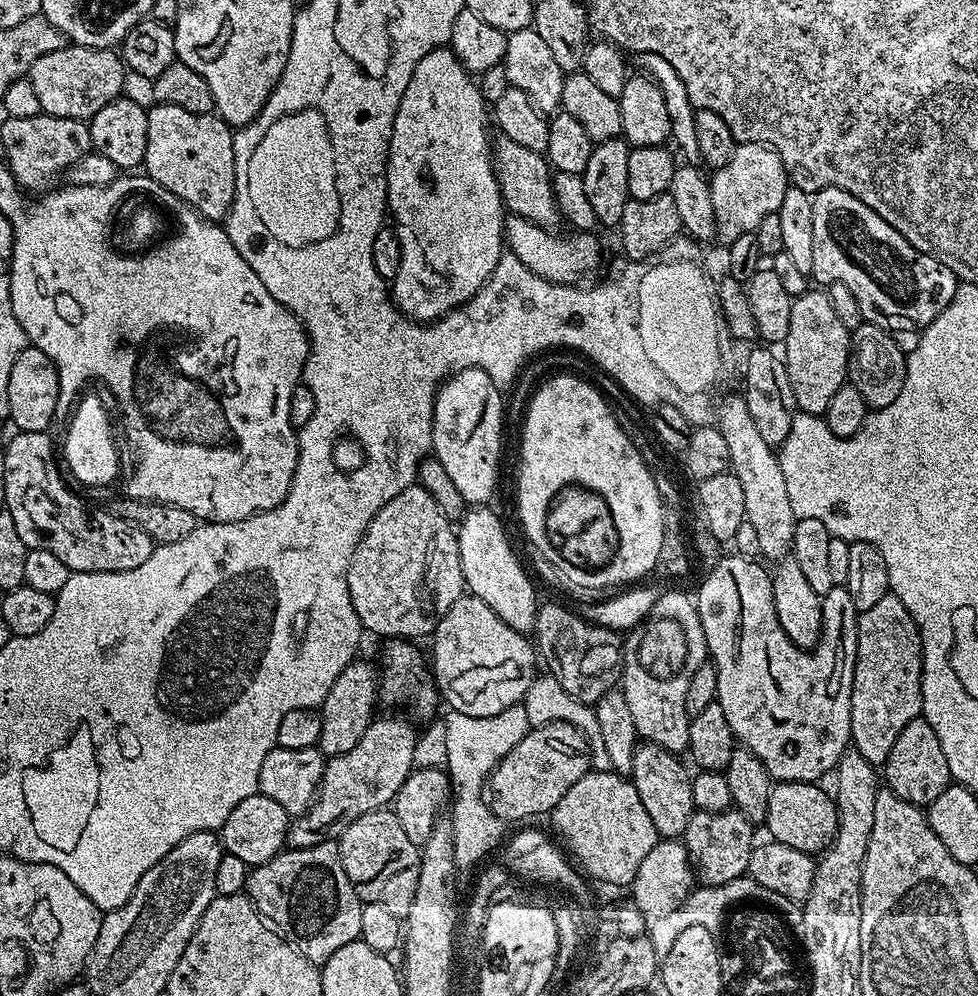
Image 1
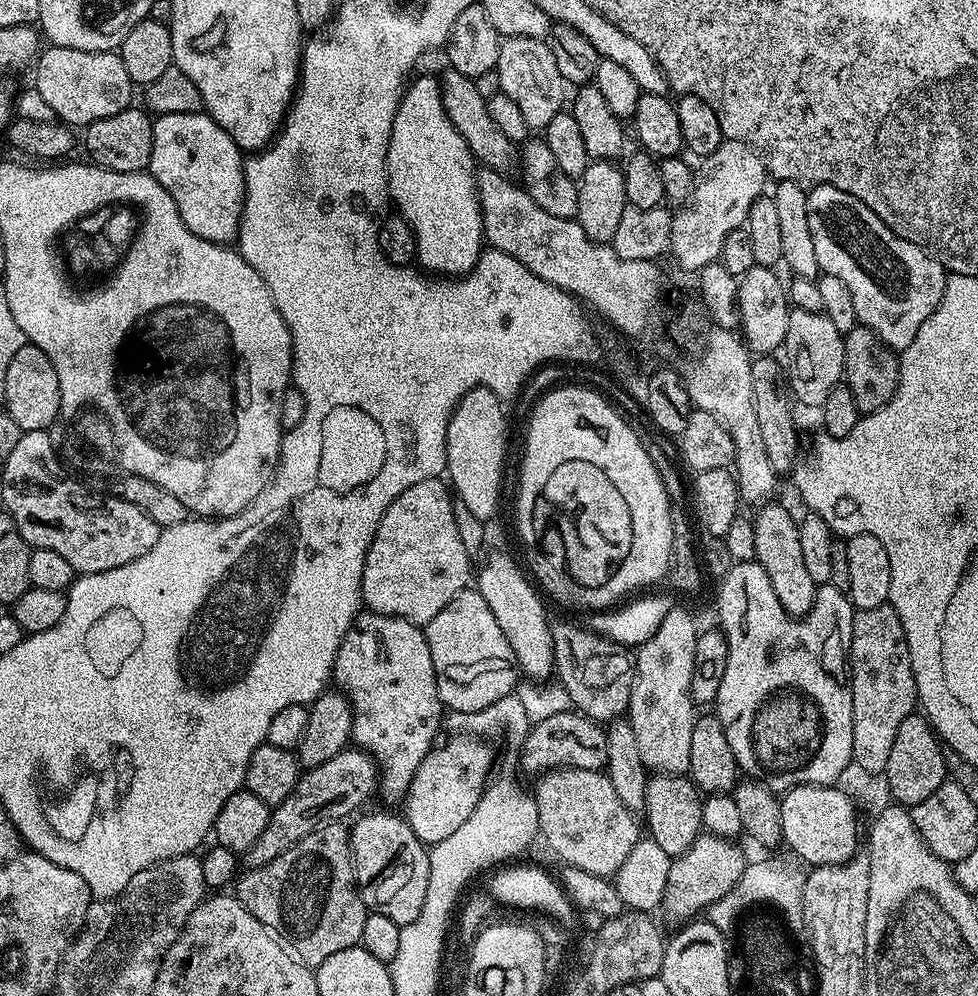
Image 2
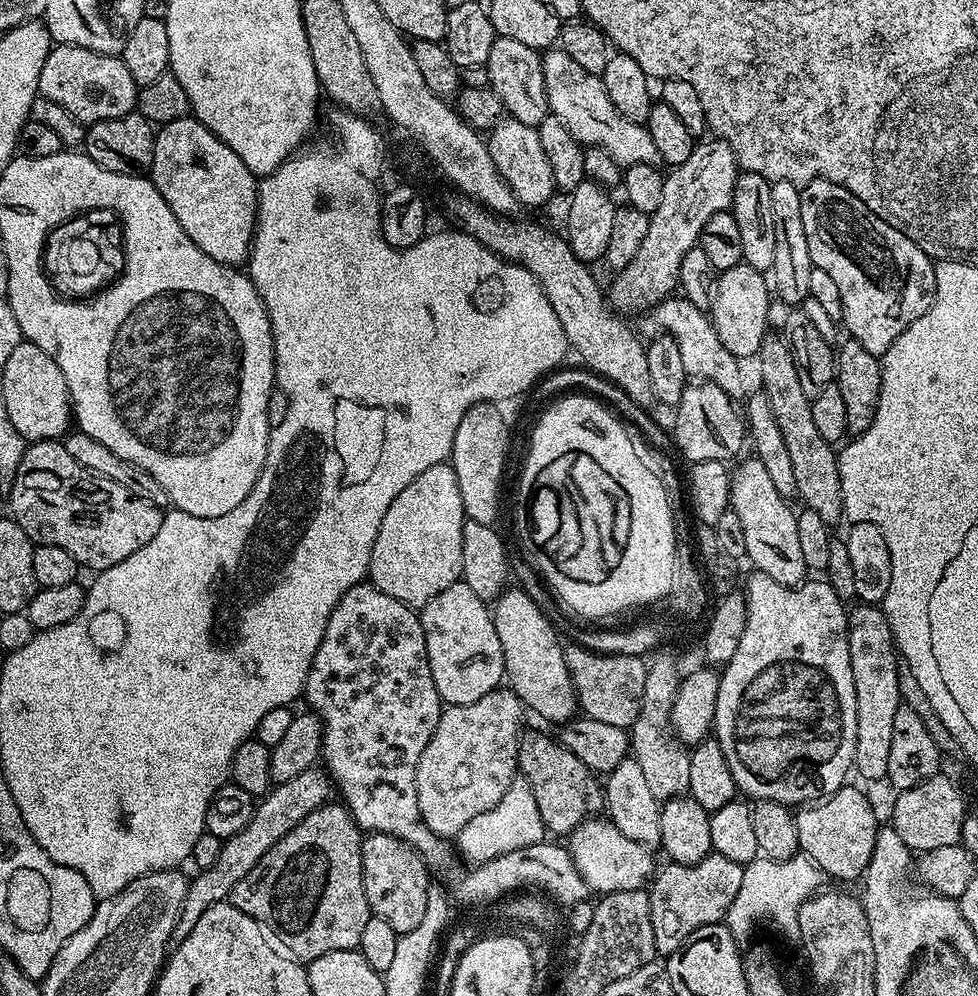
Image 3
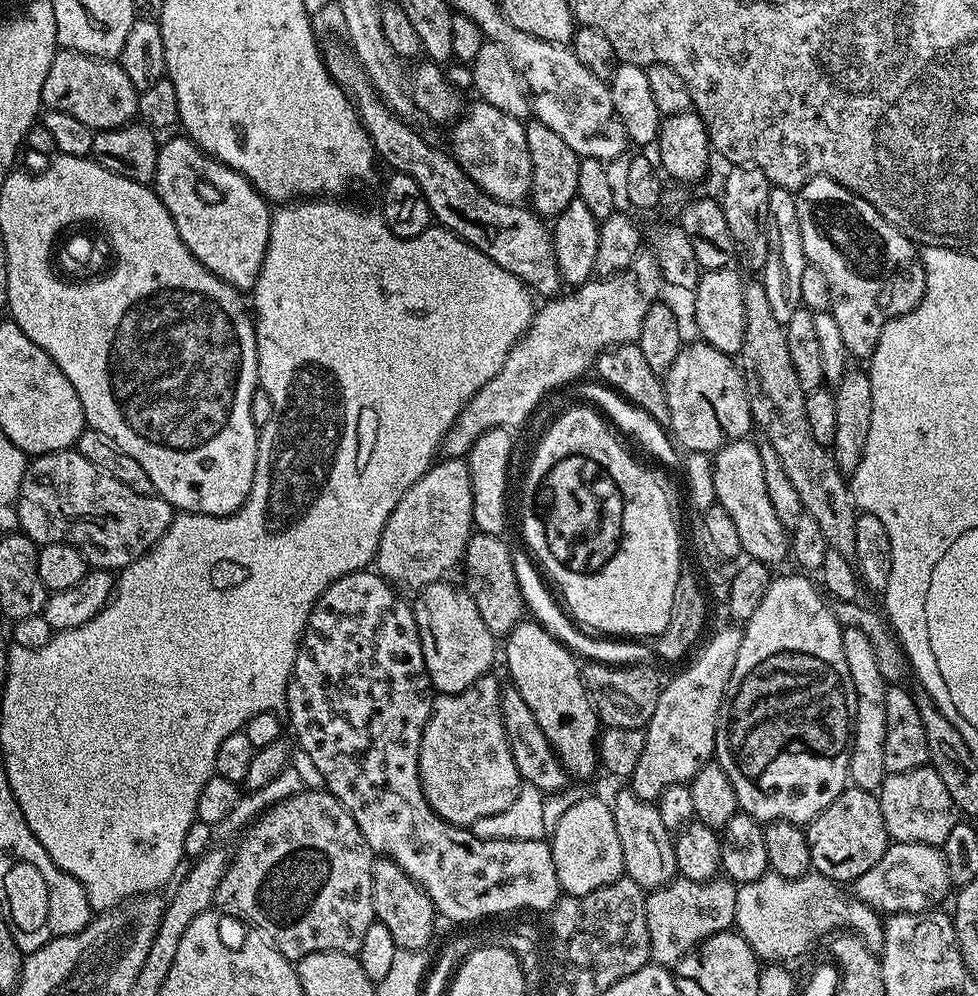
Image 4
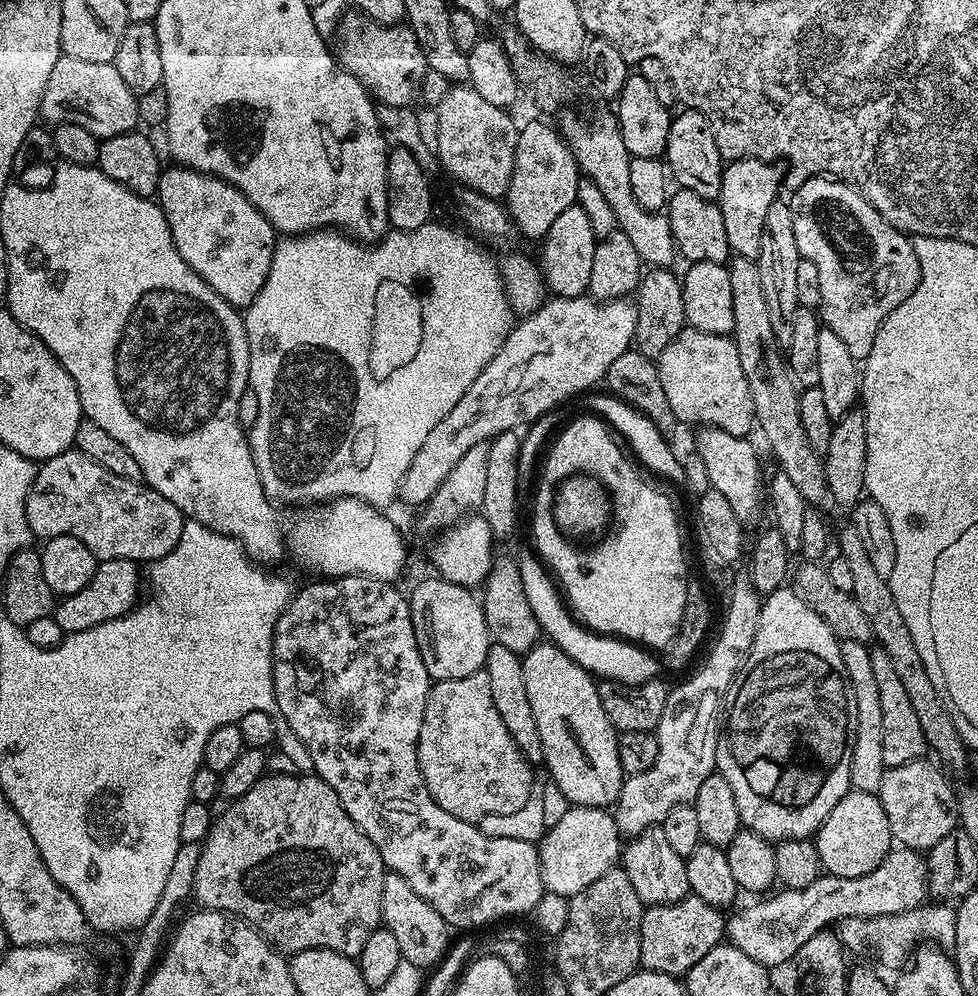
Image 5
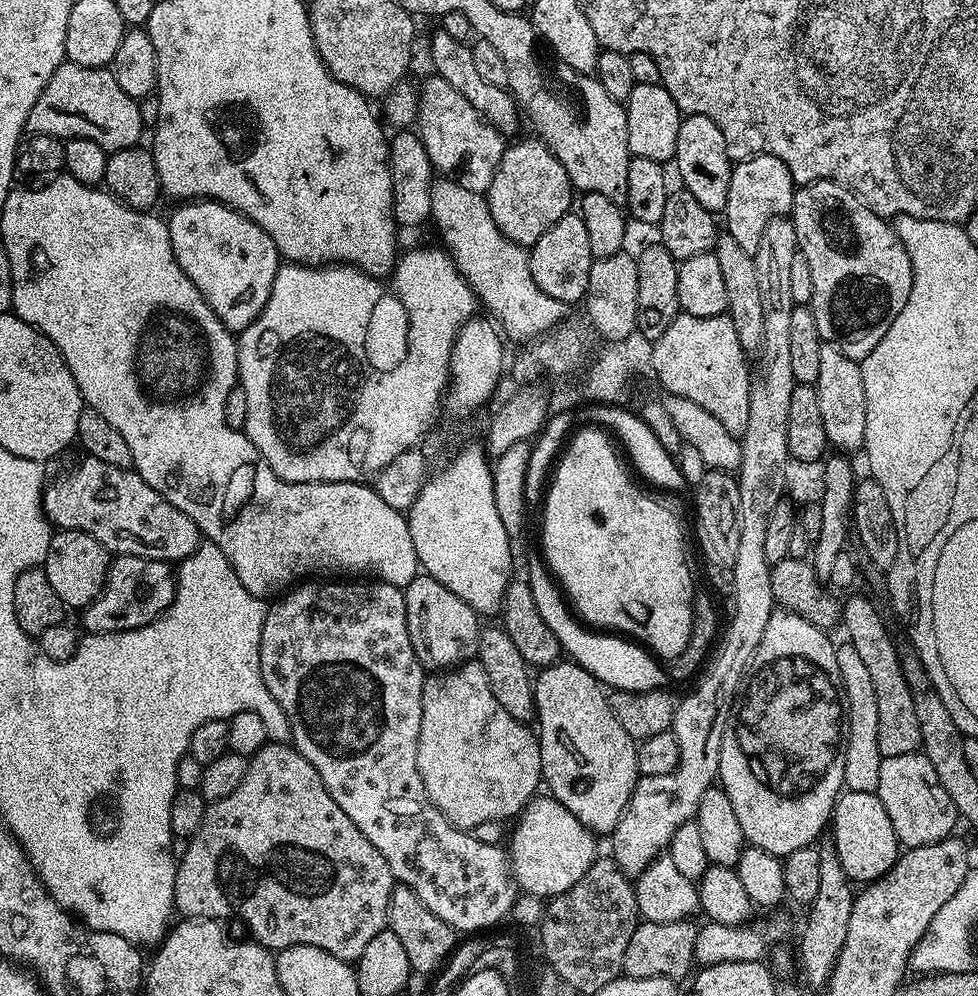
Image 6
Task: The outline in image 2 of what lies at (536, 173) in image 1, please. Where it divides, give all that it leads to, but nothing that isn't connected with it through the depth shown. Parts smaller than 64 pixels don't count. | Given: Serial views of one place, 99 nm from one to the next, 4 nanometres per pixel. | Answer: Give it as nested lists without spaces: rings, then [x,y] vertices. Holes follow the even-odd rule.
[[[445,67],[443,71],[444,73],[439,73],[438,76],[439,98],[448,115],[447,119],[458,130],[458,134],[462,134],[466,146],[481,165],[487,166],[493,172],[511,173],[511,168],[513,171],[518,164],[517,141],[506,138],[506,134],[498,130],[494,118],[490,118],[488,100],[482,98],[482,94],[478,94],[474,80],[466,74],[458,74],[458,70],[453,68]]]

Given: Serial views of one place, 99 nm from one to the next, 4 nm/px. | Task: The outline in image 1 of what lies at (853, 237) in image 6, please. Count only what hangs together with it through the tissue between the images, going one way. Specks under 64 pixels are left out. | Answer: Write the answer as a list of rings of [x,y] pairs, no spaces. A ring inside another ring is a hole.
[[[823,188],[812,196],[814,206],[814,266],[810,273],[817,285],[827,286],[834,282],[846,282],[858,298],[858,306],[862,306],[865,321],[875,322],[882,330],[886,330],[898,342],[898,346],[906,354],[918,346],[922,334],[950,306],[956,293],[957,278],[948,267],[938,262],[930,254],[919,252],[890,222],[886,222],[870,206],[863,204],[854,194],[841,188]]]

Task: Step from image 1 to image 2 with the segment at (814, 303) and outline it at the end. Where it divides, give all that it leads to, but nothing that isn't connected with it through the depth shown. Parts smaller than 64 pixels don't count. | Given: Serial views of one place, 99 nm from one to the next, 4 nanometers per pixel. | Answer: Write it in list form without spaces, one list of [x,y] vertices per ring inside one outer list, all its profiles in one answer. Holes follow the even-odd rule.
[[[792,308],[788,314],[782,356],[786,361],[786,384],[795,403],[818,410],[826,402],[830,390],[841,383],[844,374],[844,333],[839,332],[823,312]]]

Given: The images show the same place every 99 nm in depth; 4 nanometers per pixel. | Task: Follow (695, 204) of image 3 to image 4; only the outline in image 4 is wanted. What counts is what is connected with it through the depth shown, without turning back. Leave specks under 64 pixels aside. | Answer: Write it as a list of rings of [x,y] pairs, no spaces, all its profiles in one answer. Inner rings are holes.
[[[642,250],[630,262],[626,270],[616,272],[613,276],[593,278],[586,283],[573,287],[569,296],[557,295],[548,298],[544,304],[535,309],[532,317],[532,325],[528,327],[516,345],[513,346],[502,370],[494,374],[468,399],[468,404],[458,414],[458,418],[452,423],[452,428],[444,436],[442,452],[448,458],[467,457],[468,451],[474,446],[474,442],[486,430],[506,428],[516,430],[519,424],[528,424],[533,412],[539,408],[544,397],[549,396],[557,388],[567,388],[575,385],[595,365],[596,359],[608,348],[617,348],[619,344],[634,344],[639,341],[642,322],[646,319],[646,310],[657,303],[656,296],[662,289],[662,277],[660,267],[655,255],[651,251]]]

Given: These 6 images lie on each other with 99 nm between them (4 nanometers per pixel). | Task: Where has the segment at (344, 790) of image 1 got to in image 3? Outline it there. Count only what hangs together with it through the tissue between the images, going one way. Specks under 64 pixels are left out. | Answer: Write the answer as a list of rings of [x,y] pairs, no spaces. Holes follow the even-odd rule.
[[[320,766],[302,770],[302,774],[298,774],[298,778],[290,778],[290,782],[275,785],[253,807],[250,822],[246,822],[246,826],[242,826],[242,830],[238,830],[238,834],[234,834],[229,840],[221,843],[218,859],[215,860],[214,866],[199,869],[195,873],[197,876],[193,875],[189,879],[186,902],[182,902],[180,917],[172,931],[172,940],[176,942],[184,940],[186,934],[190,934],[190,930],[194,930],[198,918],[202,918],[202,914],[206,914],[206,910],[210,906],[225,903],[231,897],[234,886],[238,886],[238,882],[242,882],[242,878],[246,878],[246,874],[250,874],[250,870],[254,870],[254,866],[258,866],[258,862],[266,854],[266,850],[273,848],[290,830],[294,830],[294,826],[298,826],[298,822],[302,822],[302,818],[306,818],[306,814],[329,803],[328,788],[330,789],[330,777],[327,771]]]

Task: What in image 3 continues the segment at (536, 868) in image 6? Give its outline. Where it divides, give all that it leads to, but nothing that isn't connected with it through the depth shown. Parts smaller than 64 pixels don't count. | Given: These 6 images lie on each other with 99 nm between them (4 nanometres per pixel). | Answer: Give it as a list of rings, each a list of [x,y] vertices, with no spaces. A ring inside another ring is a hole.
[[[604,818],[583,820],[567,837],[566,847],[572,855],[574,866],[578,866],[578,874],[588,882],[589,889],[615,890],[617,888],[644,888],[646,882],[654,875],[652,868],[653,853],[644,845],[628,840],[612,825],[612,821]]]

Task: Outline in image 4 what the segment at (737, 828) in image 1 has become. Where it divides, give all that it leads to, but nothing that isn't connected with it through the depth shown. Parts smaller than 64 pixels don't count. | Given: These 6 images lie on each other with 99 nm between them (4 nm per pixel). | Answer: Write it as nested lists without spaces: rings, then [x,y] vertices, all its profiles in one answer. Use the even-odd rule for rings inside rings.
[[[677,878],[661,888],[651,889],[644,897],[651,959],[661,966],[675,966],[691,948],[697,948],[706,938],[729,931],[736,923],[736,890],[737,885],[727,878],[706,882]]]

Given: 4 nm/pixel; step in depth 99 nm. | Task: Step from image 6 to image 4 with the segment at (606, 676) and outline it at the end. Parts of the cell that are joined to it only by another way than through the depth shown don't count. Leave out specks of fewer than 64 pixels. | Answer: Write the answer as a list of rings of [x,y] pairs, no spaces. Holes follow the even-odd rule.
[[[513,549],[512,561],[514,562],[514,572],[517,575],[518,586],[523,596],[525,609],[529,612],[529,615],[544,630],[550,633],[552,637],[556,637],[559,641],[562,641],[575,655],[593,663],[610,664],[613,667],[643,663],[651,657],[651,649],[649,647],[647,649],[642,645],[645,643],[636,640],[597,636],[576,624],[561,604],[561,601],[555,596],[553,589],[545,580],[543,573],[539,570],[537,563],[533,560],[527,549]]]

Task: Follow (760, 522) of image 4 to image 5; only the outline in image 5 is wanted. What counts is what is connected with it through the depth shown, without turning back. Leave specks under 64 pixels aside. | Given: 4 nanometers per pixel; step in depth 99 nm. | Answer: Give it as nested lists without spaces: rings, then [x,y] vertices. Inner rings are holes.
[[[707,426],[701,427],[699,429],[700,432],[696,436],[696,444],[694,444],[694,450],[698,455],[702,458],[702,463],[706,466],[706,478],[708,479],[709,485],[714,490],[718,490],[718,494],[723,494],[730,501],[730,506],[734,509],[734,514],[738,514],[738,518],[748,526],[751,526],[752,523],[755,522],[756,519],[760,516],[760,504],[762,508],[762,501],[766,496],[766,488],[762,483],[760,484],[760,456],[756,453],[756,448],[751,444],[751,439],[748,436],[735,436],[734,434],[726,434],[726,430],[722,430],[721,428],[709,428]]]

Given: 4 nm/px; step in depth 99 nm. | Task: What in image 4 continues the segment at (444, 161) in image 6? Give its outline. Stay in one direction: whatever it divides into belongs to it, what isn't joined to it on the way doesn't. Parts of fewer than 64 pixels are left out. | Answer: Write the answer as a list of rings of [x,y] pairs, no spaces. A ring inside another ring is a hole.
[[[483,102],[467,105],[460,119],[455,121],[450,151],[466,174],[490,198],[507,204],[524,204],[532,190],[532,163],[526,130],[521,121],[502,114],[495,106]]]

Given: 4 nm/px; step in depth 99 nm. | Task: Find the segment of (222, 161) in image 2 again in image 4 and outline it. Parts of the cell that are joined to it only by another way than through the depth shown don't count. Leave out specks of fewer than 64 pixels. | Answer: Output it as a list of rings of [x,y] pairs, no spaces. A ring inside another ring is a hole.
[[[177,134],[173,140],[160,144],[154,191],[162,206],[170,210],[170,218],[174,218],[174,226],[178,226],[178,238],[186,242],[190,254],[194,254],[194,258],[198,258],[206,270],[222,278],[222,282],[241,290],[250,290],[255,286],[262,262],[268,256],[273,209],[245,176],[212,156],[207,156],[187,136]]]

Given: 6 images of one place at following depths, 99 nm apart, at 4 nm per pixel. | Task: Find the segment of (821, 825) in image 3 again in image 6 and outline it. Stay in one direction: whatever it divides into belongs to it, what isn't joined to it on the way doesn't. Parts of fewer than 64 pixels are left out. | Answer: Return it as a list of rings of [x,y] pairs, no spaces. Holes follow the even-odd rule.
[[[841,791],[832,811],[830,842],[834,846],[834,850],[838,850],[838,862],[842,862],[842,870],[846,870],[848,879],[860,886],[883,881],[887,877],[888,871],[900,859],[902,851],[900,839],[894,834],[894,825],[890,823],[890,814],[886,814],[886,806],[882,806],[882,802],[876,797],[875,792]]]

